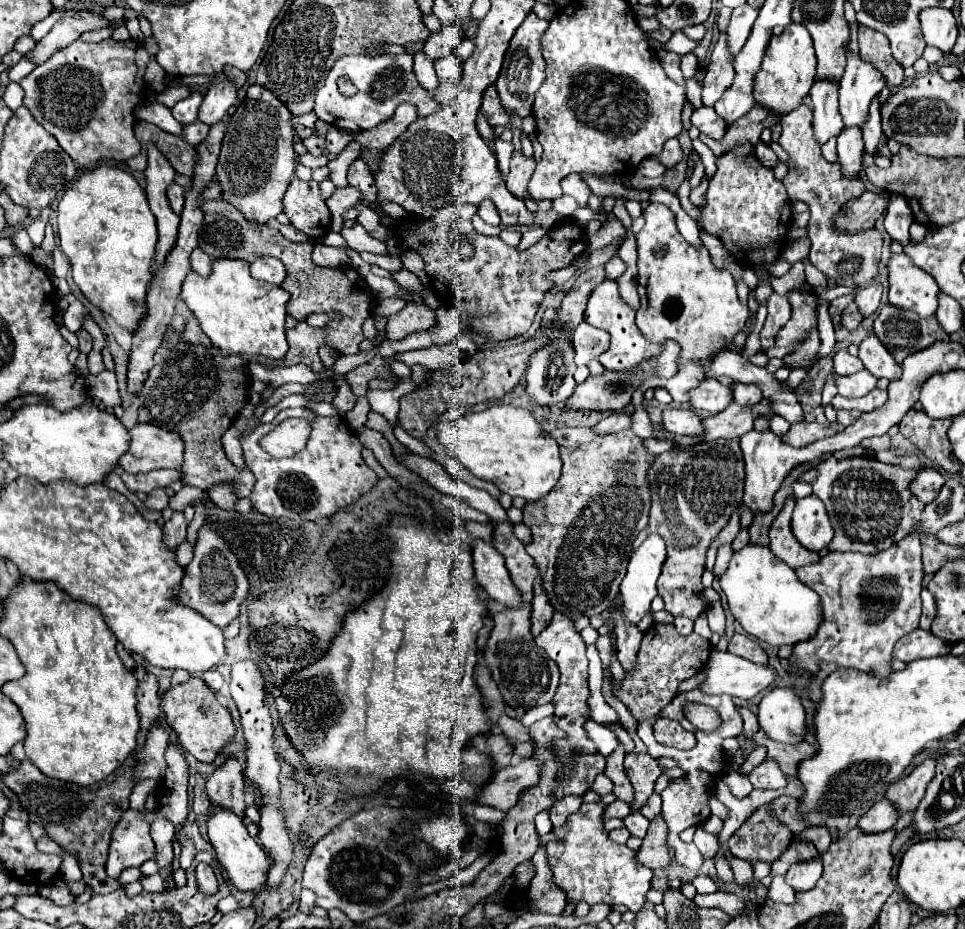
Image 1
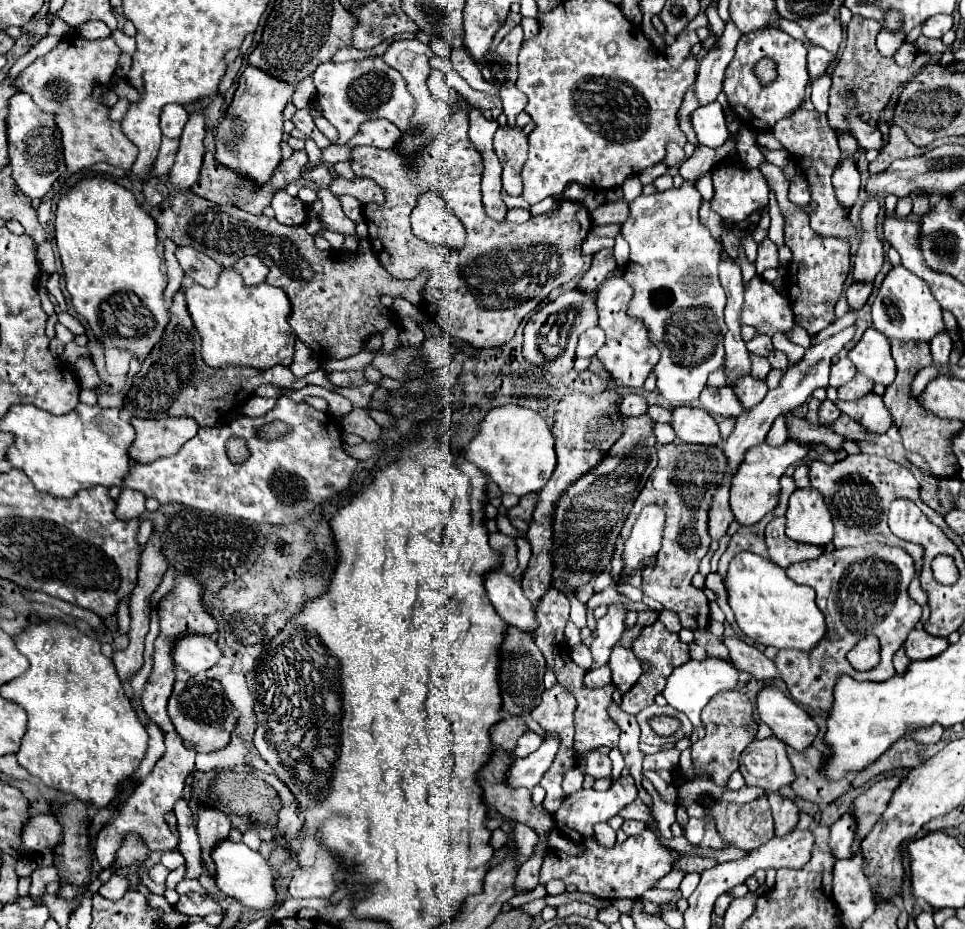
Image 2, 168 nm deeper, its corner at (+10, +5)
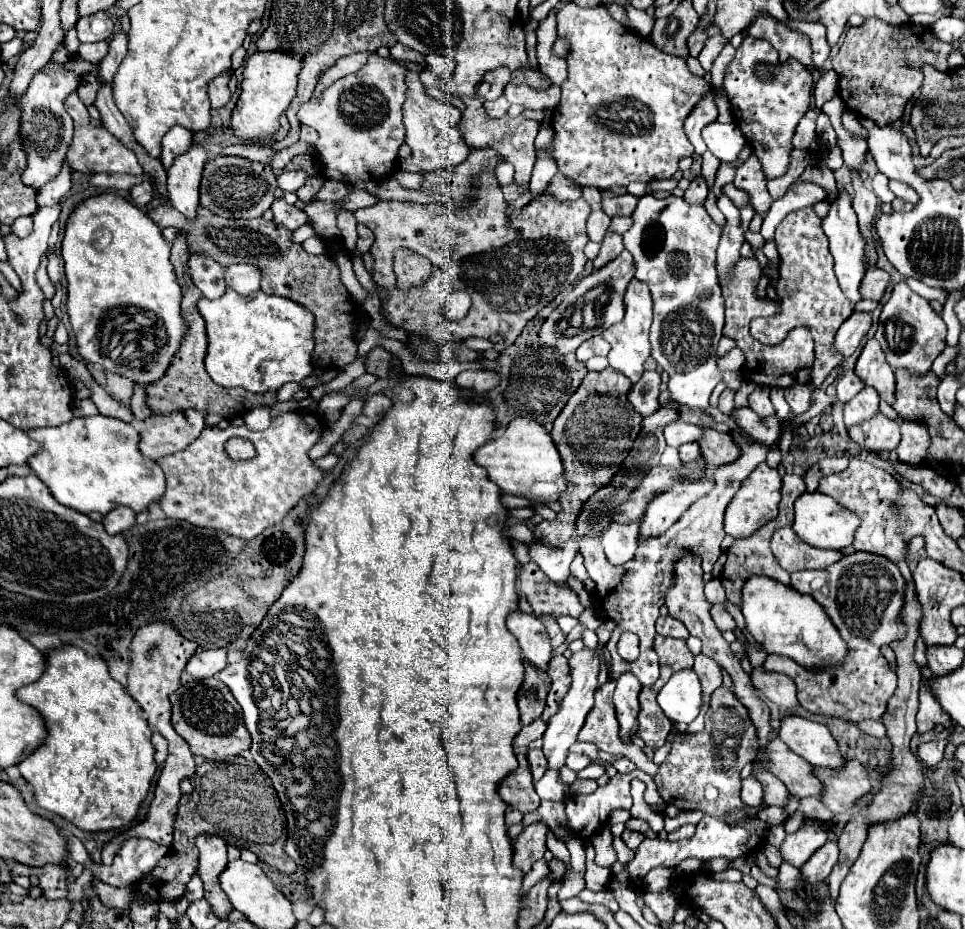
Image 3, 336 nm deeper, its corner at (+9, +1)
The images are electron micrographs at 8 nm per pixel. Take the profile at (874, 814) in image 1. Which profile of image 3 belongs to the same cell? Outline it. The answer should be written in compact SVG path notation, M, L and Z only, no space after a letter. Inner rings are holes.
M826 842L820 850L816 850L804 864L802 864L802 880L816 884L820 880L826 880L832 872L832 866L836 864L836 842Z

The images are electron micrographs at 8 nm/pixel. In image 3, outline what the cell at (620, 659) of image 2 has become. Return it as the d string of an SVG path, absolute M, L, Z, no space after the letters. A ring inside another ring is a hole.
M622 674L616 680L614 704L616 704L616 718L620 722L620 740L624 744L630 744L630 738L638 730L638 712L640 712L638 692L640 688L642 688L640 682L636 682L632 674Z

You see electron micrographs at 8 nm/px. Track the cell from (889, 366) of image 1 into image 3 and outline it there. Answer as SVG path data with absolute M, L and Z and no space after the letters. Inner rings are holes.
M872 338L866 342L858 362L856 362L856 374L862 378L866 386L872 386L878 396L888 402L890 406L894 404L894 372L892 368L884 362L884 352L880 350L880 344Z

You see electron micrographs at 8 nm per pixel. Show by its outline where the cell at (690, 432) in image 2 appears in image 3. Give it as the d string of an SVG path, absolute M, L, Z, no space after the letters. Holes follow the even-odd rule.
M710 428L704 430L704 438L698 440L698 446L702 450L702 458L706 460L708 468L730 464L740 456L740 448L730 434L722 434Z

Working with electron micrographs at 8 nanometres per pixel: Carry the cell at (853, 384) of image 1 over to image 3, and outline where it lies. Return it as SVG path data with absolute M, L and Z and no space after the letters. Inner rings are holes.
M866 386L856 398L852 398L852 402L844 404L844 424L846 424L846 428L852 428L852 426L876 416L878 404L880 404L880 398L878 398L876 390Z

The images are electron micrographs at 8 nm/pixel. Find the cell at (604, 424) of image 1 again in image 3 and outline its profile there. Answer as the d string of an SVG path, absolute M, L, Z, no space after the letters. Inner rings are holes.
M650 370L644 372L642 378L632 386L628 400L642 416L650 416L660 408L658 394L660 394L660 374L656 370Z

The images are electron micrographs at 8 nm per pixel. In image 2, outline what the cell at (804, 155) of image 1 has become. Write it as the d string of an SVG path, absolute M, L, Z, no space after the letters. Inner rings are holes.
M797 108L795 112L781 118L773 126L773 134L783 144L783 148L795 156L795 162L799 164L801 172L805 172L805 178L807 178L809 190L811 190L811 200L817 204L815 210L811 212L813 232L817 232L819 236L843 236L843 240L847 240L851 244L859 236L859 226L851 220L851 216L849 216L851 210L837 202L837 196L835 196L833 184L831 184L831 170L835 168L835 162L839 162L841 150L837 146L835 130L829 128L827 114Z

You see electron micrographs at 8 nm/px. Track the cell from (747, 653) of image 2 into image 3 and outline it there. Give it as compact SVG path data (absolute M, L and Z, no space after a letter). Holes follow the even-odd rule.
M754 668L752 670L752 684L764 698L768 698L770 702L774 702L782 708L798 706L796 686L784 674L764 674L764 670Z

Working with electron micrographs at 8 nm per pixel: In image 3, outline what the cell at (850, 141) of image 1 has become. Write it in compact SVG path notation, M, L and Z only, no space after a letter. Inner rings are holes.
M842 192L842 196L832 202L832 208L830 208L830 214L822 220L822 228L824 228L824 234L828 236L830 240L830 252L834 256L834 272L836 272L836 278L838 278L838 284L844 292L844 296L850 300L850 302L860 302L862 296L860 296L860 282L866 274L866 256L864 256L864 248L866 248L866 240L858 228L858 218L856 218L856 212L852 208L852 200L846 192Z

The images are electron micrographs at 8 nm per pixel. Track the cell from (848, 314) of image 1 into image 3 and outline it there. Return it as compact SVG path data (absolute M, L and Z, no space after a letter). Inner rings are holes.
M872 268L864 276L864 282L860 286L860 294L862 294L862 298L880 300L884 296L888 284L890 284L890 274L880 268Z

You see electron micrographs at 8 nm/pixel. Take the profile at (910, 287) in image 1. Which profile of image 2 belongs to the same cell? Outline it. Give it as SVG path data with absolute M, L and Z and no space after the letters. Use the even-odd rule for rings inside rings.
M903 264L893 266L891 272L885 276L877 292L877 298L871 306L871 314L873 314L873 326L887 338L929 342L937 332L943 330L941 306L935 302L927 282L911 274Z

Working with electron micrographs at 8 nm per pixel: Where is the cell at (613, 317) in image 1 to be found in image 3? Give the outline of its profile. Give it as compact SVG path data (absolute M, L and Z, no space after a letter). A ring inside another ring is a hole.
M632 280L628 284L628 290L624 294L624 302L626 302L626 316L622 322L610 326L608 330L602 332L602 338L612 346L608 360L610 360L610 368L622 372L626 378L630 378L630 382L638 382L642 372L644 372L644 362L650 356L650 342L648 342L648 330L652 324L652 296L648 292L648 286L640 280Z

